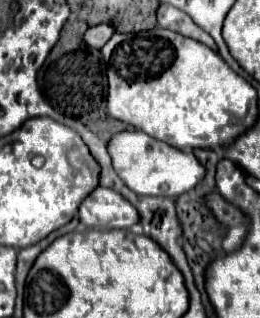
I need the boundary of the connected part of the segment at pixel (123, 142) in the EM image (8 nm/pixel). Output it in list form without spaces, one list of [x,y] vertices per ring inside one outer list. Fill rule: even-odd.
[[[141,130],[121,132],[115,134],[109,144],[109,154],[113,158],[113,168],[119,174],[119,178],[135,192],[135,194],[147,194],[147,196],[181,196],[183,192],[189,192],[205,178],[205,168],[201,168],[201,162],[193,156],[193,152],[177,150],[165,142],[153,140]]]

